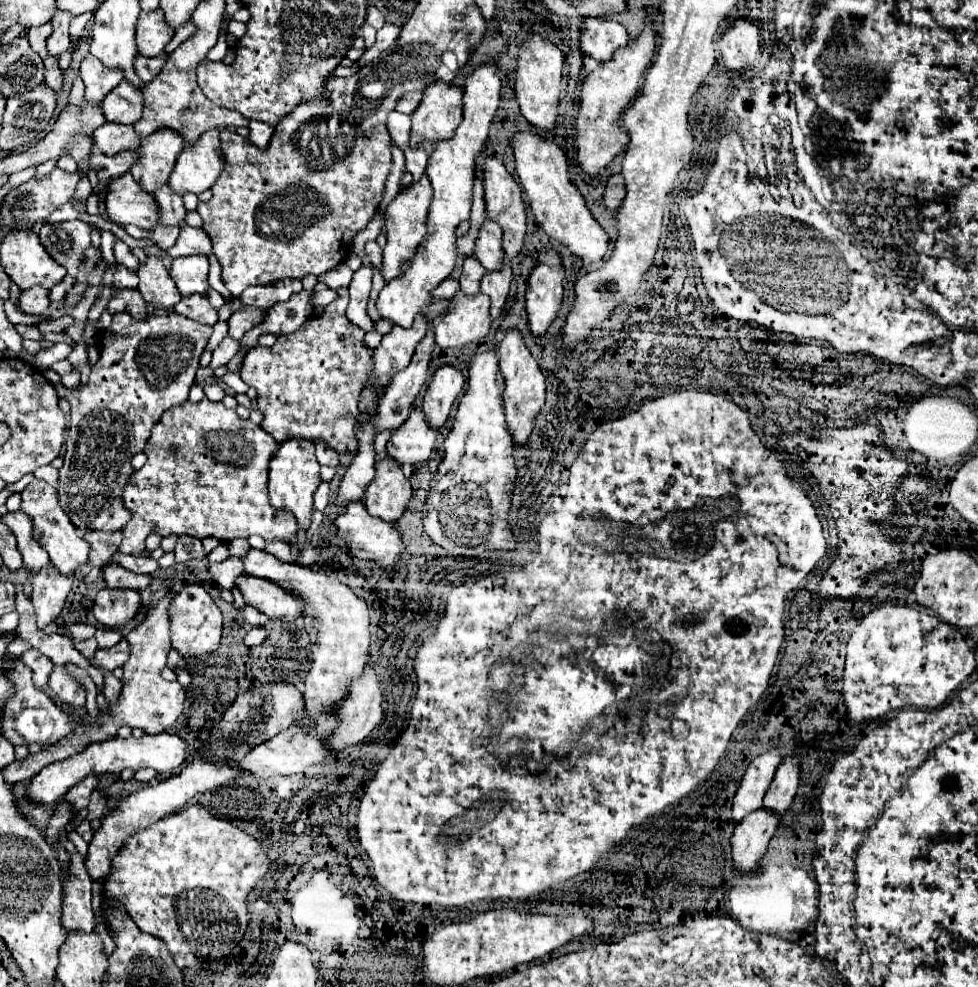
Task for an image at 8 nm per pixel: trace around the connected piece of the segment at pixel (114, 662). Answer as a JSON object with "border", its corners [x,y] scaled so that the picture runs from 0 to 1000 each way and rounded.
{"border":[[[126,647],[126,649],[122,649],[120,653],[116,653],[111,658],[101,658],[97,662],[95,674],[101,676],[103,680],[116,680],[122,674],[126,674],[126,670],[130,670],[132,662],[134,662],[134,653]]]}

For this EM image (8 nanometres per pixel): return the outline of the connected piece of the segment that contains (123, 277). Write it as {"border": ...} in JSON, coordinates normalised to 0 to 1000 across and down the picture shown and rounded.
{"border":[[[122,268],[120,275],[118,275],[118,285],[116,289],[120,293],[140,293],[140,287],[142,287],[142,281],[138,275],[132,275],[130,271]]]}

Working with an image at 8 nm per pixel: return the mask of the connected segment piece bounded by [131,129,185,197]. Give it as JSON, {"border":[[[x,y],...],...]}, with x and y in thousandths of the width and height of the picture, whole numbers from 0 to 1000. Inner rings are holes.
{"border":[[[163,131],[163,135],[156,135],[144,143],[140,153],[142,163],[134,169],[134,177],[146,194],[156,200],[158,191],[173,183],[187,149],[187,139],[175,131]]]}

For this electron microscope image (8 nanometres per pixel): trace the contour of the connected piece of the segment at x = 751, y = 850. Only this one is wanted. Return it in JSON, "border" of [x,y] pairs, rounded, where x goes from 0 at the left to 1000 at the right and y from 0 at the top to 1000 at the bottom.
{"border":[[[784,820],[764,826],[747,846],[747,870],[754,884],[772,884],[784,856],[797,836],[797,828]]]}

